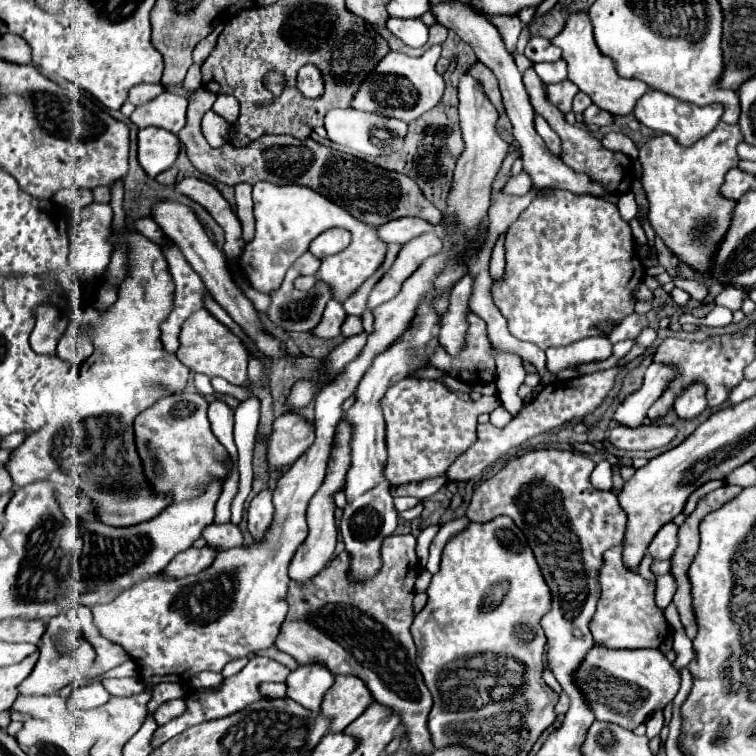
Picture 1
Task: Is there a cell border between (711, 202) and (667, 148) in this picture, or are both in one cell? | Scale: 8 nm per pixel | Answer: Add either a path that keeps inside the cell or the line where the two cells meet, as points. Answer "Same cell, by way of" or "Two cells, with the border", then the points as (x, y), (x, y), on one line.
Same cell, by way of (712, 204), (698, 207)

